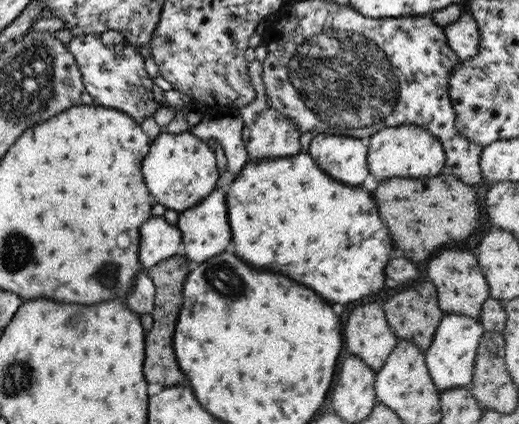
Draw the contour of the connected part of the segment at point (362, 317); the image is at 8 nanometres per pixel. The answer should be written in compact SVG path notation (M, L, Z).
M377 303L358 305L344 322L344 348L376 372L386 360L397 340L381 306Z

